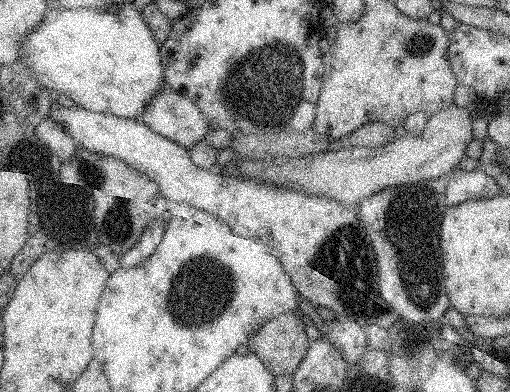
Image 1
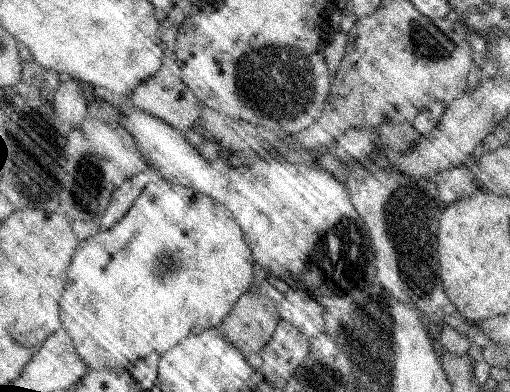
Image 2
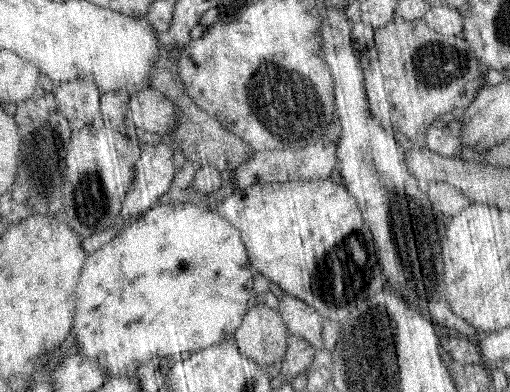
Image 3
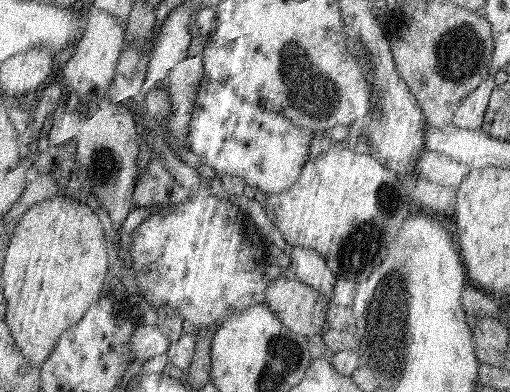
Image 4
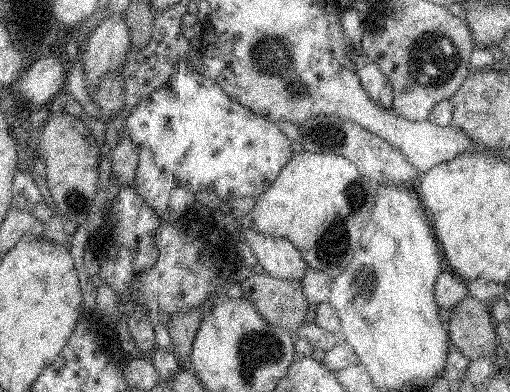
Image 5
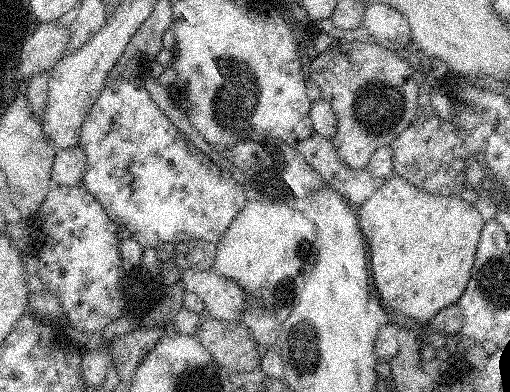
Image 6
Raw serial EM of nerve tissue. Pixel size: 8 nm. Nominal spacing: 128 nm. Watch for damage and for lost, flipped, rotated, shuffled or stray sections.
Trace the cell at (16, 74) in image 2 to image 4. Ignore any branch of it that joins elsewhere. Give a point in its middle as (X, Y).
(20, 73)

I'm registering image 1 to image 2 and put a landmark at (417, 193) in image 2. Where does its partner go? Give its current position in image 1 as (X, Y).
(413, 192)

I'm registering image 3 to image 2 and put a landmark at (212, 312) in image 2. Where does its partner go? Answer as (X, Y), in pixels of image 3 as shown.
(219, 330)

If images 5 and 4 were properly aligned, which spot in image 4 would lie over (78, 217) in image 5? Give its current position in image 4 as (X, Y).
(101, 174)

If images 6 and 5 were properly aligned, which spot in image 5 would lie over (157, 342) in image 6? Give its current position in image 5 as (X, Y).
(210, 298)

